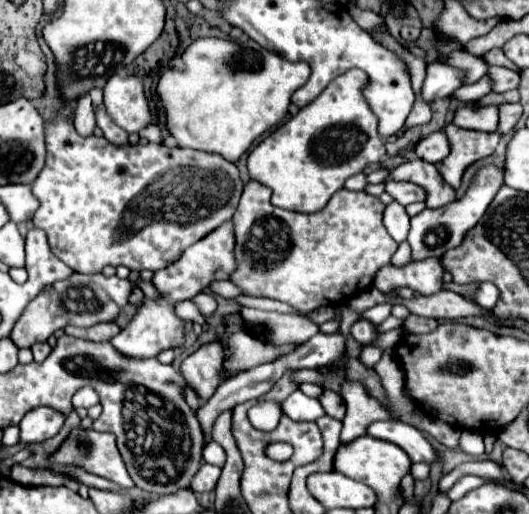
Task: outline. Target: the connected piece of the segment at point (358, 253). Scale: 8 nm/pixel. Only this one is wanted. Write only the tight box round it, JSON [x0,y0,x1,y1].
[229,181,397,315]

